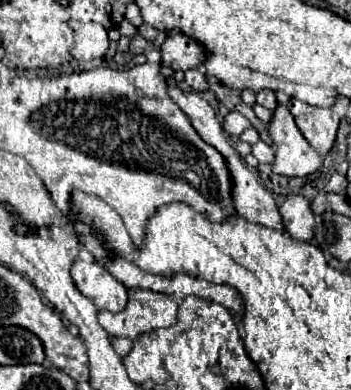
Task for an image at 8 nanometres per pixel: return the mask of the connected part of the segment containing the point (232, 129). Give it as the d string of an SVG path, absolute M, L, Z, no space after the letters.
M230 111L230 113L224 117L222 127L224 127L224 131L230 133L230 135L240 135L246 127L250 127L250 123L248 123L248 119L246 119L242 113Z

